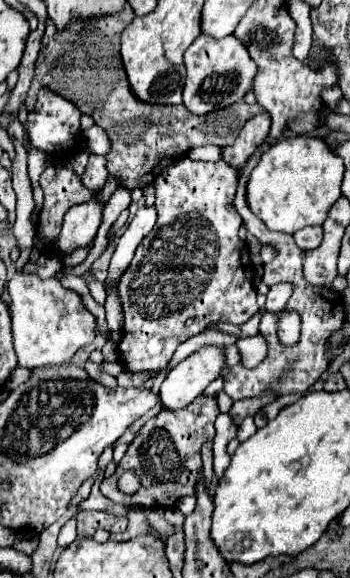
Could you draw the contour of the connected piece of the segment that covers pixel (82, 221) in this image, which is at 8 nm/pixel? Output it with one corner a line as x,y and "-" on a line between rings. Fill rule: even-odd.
94,192
88,202
72,206
64,216
56,254
72,254
76,248
88,246
100,228
102,210
104,202
100,200
100,192

